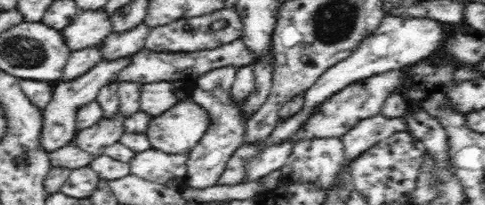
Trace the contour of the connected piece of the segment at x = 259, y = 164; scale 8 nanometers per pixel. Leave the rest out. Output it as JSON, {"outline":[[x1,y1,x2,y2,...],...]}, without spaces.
{"outline":[[284,141,280,144,266,146,257,156,245,165,245,179,248,182,262,179,272,171,279,170,290,158,294,142]]}

